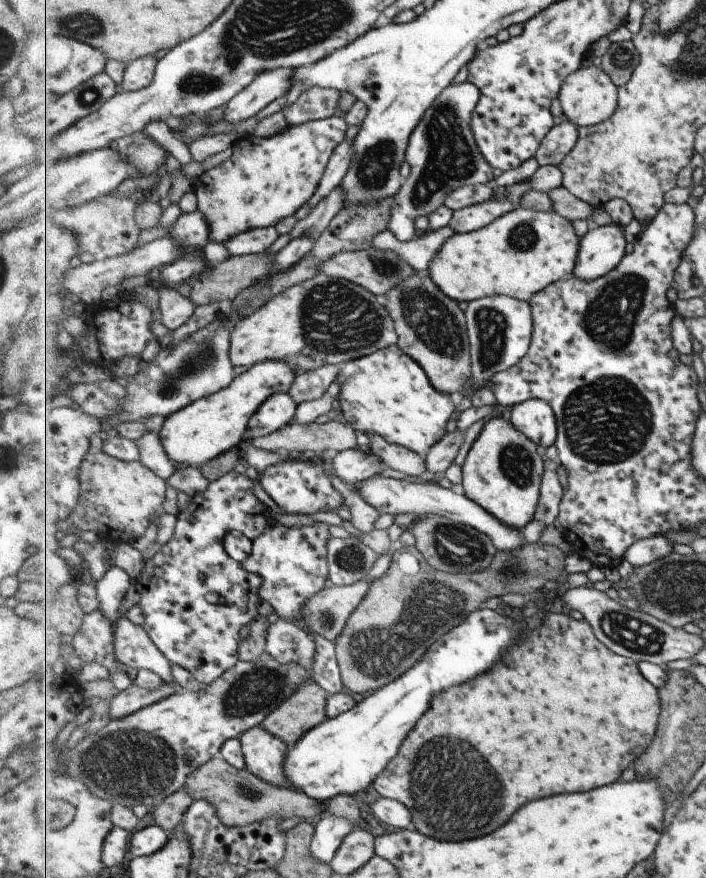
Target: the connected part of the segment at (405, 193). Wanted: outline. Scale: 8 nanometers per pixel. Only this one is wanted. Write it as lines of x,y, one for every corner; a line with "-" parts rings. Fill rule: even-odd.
466,80
458,84
450,84
437,99
432,107
427,109
425,116
419,121
417,127
410,136
406,150
406,160
410,165
410,175
404,181
403,186
397,196
392,208
392,221
389,230
403,242
409,242
417,238
420,233
415,228
415,218
417,216
428,216
439,206
443,206
447,195
465,185
489,184
493,177
493,168
483,156
480,146
477,144
473,129
472,116
476,106
480,101
480,88
473,82

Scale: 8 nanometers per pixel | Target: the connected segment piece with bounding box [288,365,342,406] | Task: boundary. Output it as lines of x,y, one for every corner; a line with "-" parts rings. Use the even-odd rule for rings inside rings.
325,365
314,371
299,372
288,393
298,406
302,402
323,398
329,387
336,382
341,366

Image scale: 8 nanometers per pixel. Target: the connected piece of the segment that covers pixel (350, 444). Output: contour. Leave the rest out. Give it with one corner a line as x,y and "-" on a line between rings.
329,421
325,424
319,425
315,423
287,425
277,432
271,433
264,437
257,437
251,441
252,446
267,450
267,452
284,453
289,455
307,456
311,454
320,454
323,450
330,453
340,453
347,449
356,449
357,446
357,432
349,423

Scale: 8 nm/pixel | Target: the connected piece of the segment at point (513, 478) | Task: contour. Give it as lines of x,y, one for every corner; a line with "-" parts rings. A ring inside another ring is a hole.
494,414
469,449
461,474
464,492
473,502
487,509
497,520
518,530
525,528
538,512
545,466
537,445
510,420

